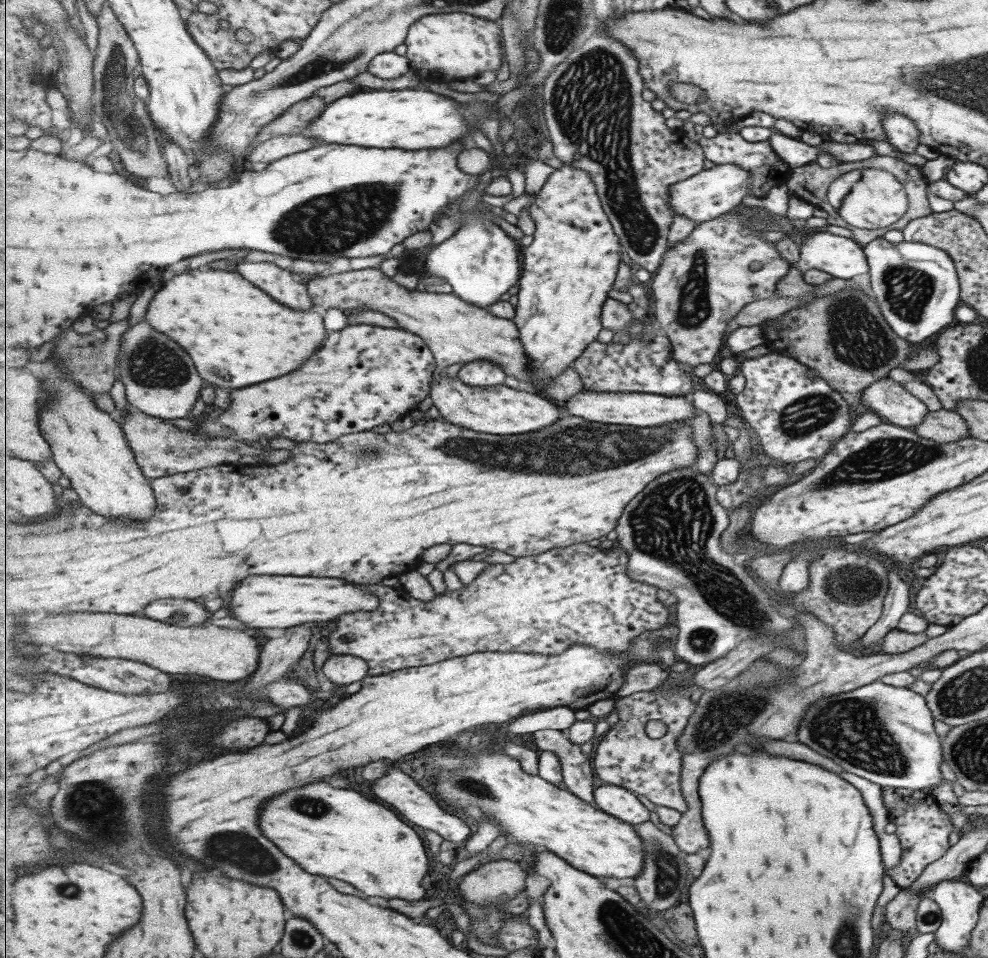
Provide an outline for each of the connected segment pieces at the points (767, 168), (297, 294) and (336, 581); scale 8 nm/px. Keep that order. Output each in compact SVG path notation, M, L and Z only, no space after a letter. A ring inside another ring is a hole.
M717 133L715 137L705 138L700 137L700 145L706 154L708 161L711 161L715 166L723 164L737 165L751 175L751 196L753 199L765 197L771 188L786 184L791 169L785 162L781 162L775 156L769 141L749 142L743 138L740 133Z
M241 258L237 264L239 273L281 304L300 311L311 310L315 305L308 286L297 282L290 270L279 268L275 262L249 262L247 258Z
M251 576L233 592L229 608L247 628L289 629L304 622L327 622L350 612L373 612L382 600L365 585L340 578L308 576Z

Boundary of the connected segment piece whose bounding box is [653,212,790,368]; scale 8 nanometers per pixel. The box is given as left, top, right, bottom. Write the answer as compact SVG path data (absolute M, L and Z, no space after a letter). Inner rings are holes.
M729 212L707 223L698 224L691 235L666 252L662 266L653 281L654 316L670 337L674 359L681 364L688 364L693 368L700 364L716 362L729 322L748 304L774 295L778 280L789 272L787 262L779 258L777 250L773 248L774 242L765 242L759 237L759 233L763 231L764 227L758 225L758 220L754 216L749 218L745 214Z

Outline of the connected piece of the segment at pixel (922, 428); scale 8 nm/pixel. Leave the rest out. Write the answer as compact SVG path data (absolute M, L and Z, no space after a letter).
M943 408L927 411L922 421L911 429L919 437L938 443L955 442L969 437L965 421L955 411Z

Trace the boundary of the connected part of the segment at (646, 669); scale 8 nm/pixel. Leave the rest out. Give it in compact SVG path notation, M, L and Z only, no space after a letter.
M634 664L627 670L623 686L618 690L616 696L623 699L637 692L655 690L667 680L667 675L668 673L657 664Z

